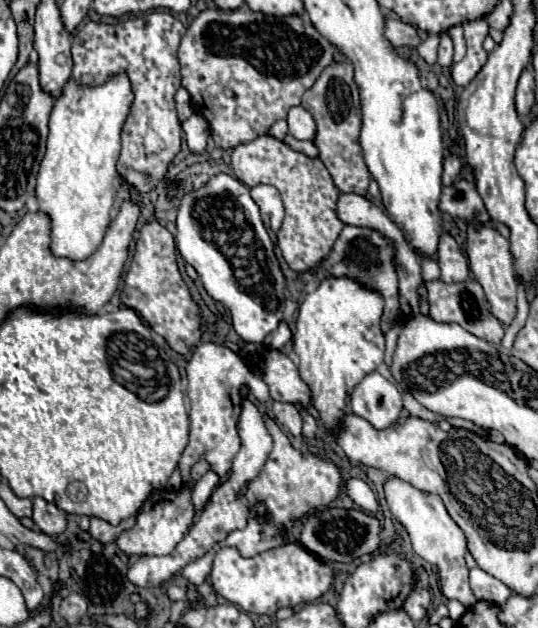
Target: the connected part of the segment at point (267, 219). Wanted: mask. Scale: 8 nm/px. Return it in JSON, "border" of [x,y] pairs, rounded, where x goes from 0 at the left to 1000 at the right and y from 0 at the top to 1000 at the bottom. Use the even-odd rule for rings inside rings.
{"border":[[[474,296],[474,299],[467,299],[467,315],[481,328],[493,360],[504,363],[507,369],[515,369],[522,354],[526,354],[526,344],[530,344],[526,318],[522,318],[515,299],[507,299],[507,296]]]}

